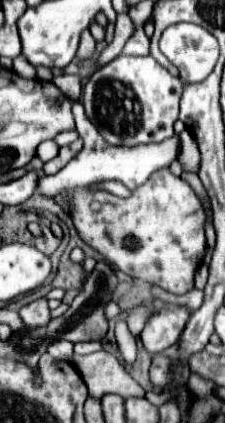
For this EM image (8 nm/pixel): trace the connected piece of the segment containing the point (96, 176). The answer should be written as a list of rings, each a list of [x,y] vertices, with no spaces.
[[[80,101],[74,103],[72,115],[76,121],[76,131],[84,139],[84,149],[62,171],[58,171],[58,175],[42,175],[42,181],[38,183],[38,193],[44,197],[54,197],[54,193],[62,189],[94,185],[94,183],[102,183],[110,179],[122,181],[128,189],[134,189],[142,185],[142,181],[146,181],[156,169],[168,167],[178,157],[178,135],[162,143],[148,143],[148,145],[138,145],[138,147],[112,147],[112,145],[106,145],[106,141],[102,141],[102,135],[86,117]]]

